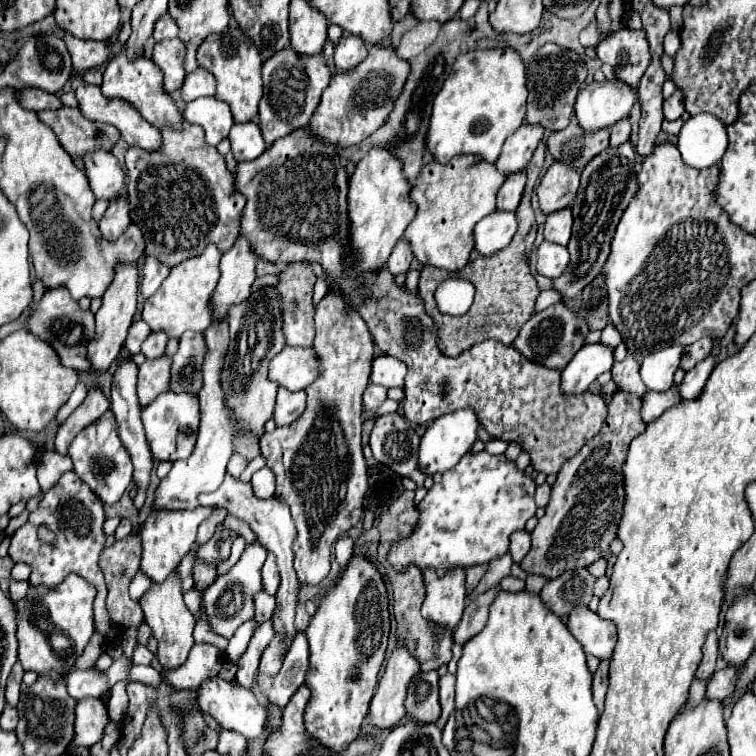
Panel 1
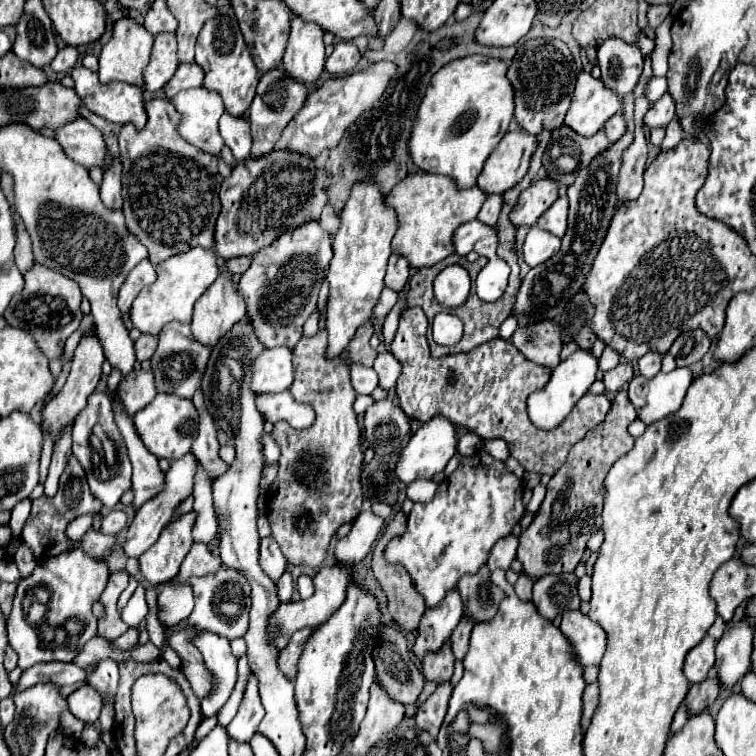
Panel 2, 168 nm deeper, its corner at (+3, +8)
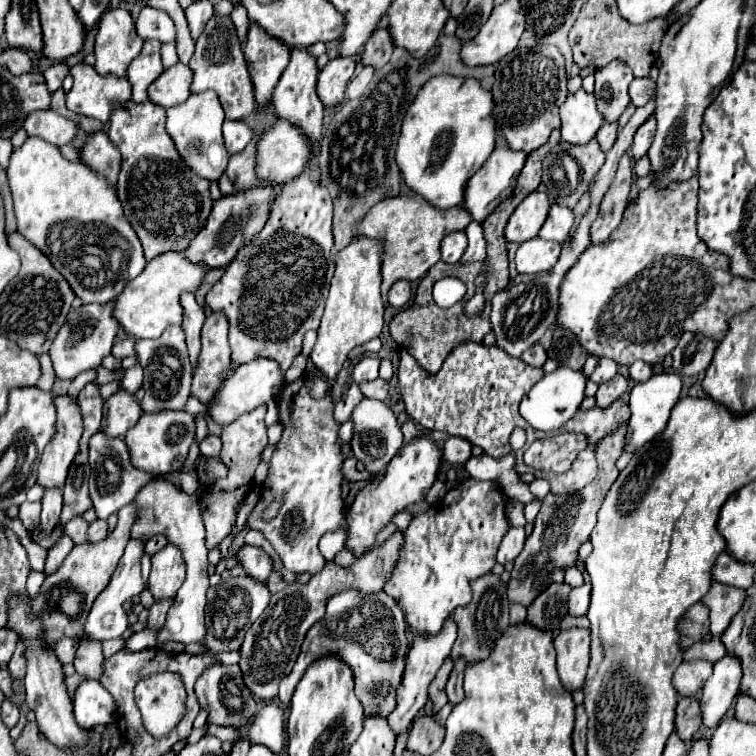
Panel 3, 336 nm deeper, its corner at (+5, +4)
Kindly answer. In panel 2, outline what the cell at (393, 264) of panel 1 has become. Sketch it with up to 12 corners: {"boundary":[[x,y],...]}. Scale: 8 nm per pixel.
{"boundary":[[391,254],[385,286],[397,294],[409,282],[409,264]]}

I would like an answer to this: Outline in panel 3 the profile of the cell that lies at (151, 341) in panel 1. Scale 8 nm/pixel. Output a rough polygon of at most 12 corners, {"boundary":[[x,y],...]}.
{"boundary":[[139,364],[127,370],[121,386],[137,392],[143,380]]}

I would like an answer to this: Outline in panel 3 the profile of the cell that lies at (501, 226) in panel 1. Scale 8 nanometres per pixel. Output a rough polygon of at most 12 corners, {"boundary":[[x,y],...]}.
{"boundary":[[465,232],[447,234],[441,242],[443,262],[455,264],[467,250]]}

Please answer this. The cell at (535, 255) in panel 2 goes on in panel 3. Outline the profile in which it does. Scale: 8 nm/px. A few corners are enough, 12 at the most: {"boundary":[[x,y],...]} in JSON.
{"boundary":[[541,238],[523,242],[515,256],[517,270],[551,270],[561,244]]}

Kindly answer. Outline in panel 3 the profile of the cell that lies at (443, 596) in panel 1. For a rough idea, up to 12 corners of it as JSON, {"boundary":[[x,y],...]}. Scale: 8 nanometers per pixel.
{"boundary":[[417,634],[407,654],[391,728],[401,734],[427,702],[427,688],[457,638]]}

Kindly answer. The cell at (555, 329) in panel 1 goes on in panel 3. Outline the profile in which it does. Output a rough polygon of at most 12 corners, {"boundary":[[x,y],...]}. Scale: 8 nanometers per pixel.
{"boundary":[[543,344],[531,346],[521,360],[531,366],[543,366],[547,360]]}

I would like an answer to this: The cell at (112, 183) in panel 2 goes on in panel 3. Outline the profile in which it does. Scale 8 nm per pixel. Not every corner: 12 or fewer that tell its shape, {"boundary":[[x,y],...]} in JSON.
{"boundary":[[105,132],[93,134],[81,156],[111,186],[121,170],[119,150]]}

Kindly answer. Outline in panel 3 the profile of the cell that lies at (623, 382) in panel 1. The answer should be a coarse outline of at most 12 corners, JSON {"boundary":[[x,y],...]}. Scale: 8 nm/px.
{"boundary":[[621,374],[603,382],[595,394],[597,406],[609,406],[627,392]]}

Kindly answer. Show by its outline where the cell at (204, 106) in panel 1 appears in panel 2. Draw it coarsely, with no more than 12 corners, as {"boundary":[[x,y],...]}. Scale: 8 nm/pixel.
{"boundary":[[201,86],[171,102],[179,134],[221,156],[221,96]]}

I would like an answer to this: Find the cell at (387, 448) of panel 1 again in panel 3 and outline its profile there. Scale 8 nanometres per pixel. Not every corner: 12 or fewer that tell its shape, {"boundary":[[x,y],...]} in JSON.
{"boundary":[[365,398],[353,410],[353,454],[375,474],[403,432],[389,404]]}

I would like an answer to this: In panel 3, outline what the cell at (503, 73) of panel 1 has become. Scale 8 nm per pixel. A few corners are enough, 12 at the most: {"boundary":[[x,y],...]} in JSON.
{"boundary":[[435,76],[395,152],[405,184],[463,202],[495,150],[493,94]]}

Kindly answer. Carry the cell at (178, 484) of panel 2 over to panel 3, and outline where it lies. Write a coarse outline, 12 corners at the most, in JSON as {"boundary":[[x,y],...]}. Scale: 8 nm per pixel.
{"boundary":[[129,540],[119,566],[97,596],[85,634],[125,632],[123,602],[143,586],[143,540]]}

